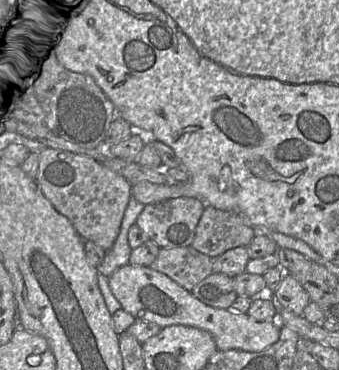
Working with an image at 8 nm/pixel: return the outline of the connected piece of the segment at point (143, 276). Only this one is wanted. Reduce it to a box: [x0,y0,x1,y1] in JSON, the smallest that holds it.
[108,263,279,352]

